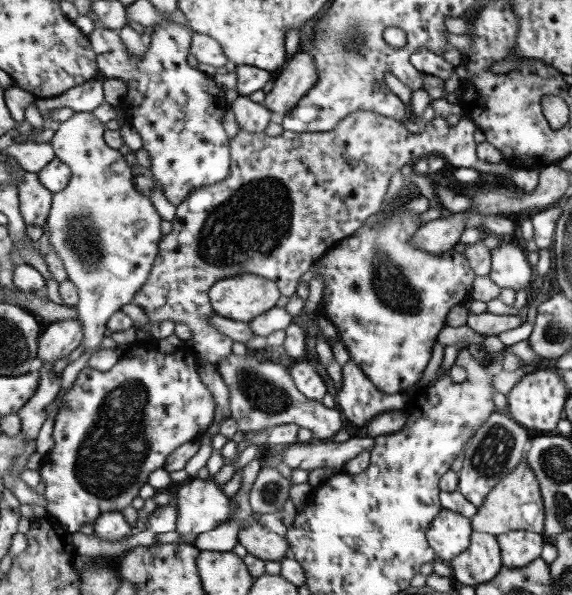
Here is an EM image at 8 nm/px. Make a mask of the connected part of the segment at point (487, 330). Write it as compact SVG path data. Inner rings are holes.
M468 297L467 301L464 301L462 306L465 307L467 313L466 326L472 328L472 330L478 335L483 336L497 336L500 332L510 330L520 326L522 321L519 316L496 316L496 314L489 314L484 312L483 314L474 314L470 311L470 305L473 300Z

